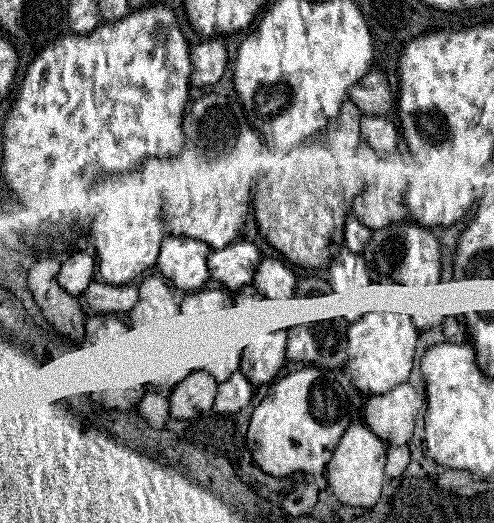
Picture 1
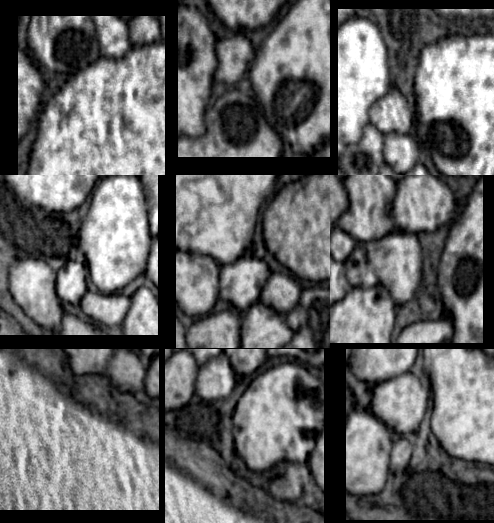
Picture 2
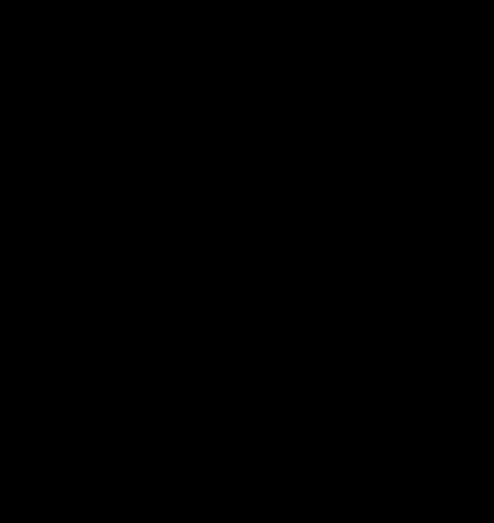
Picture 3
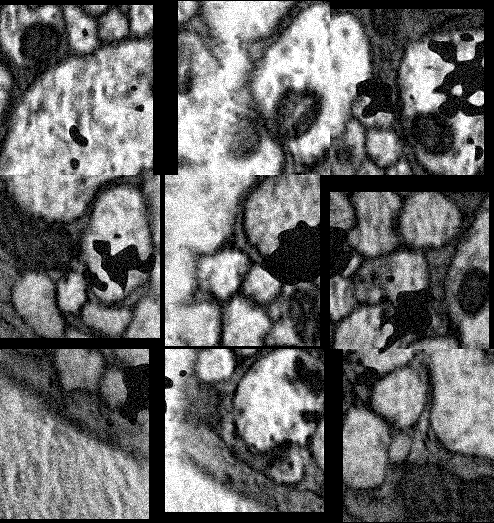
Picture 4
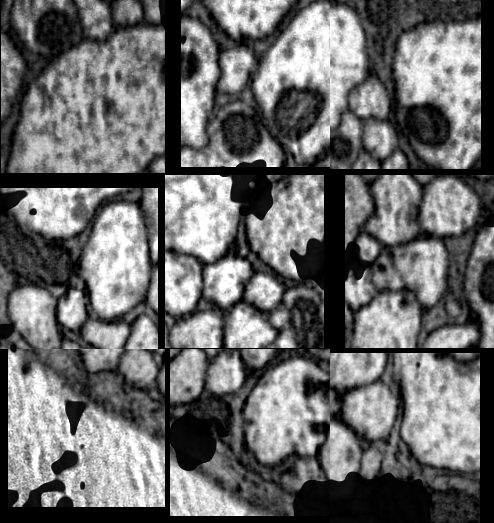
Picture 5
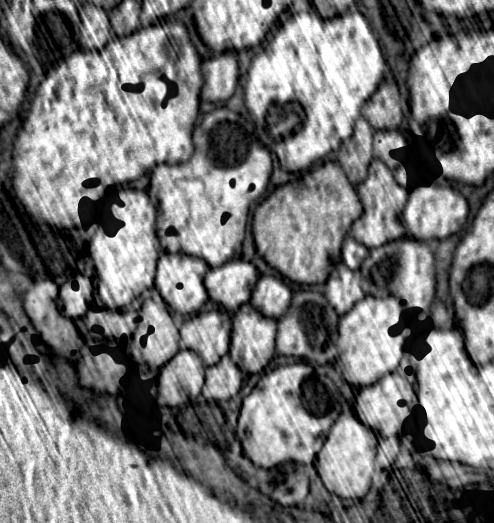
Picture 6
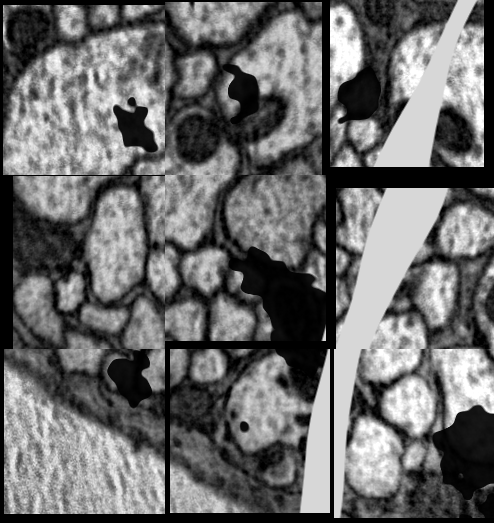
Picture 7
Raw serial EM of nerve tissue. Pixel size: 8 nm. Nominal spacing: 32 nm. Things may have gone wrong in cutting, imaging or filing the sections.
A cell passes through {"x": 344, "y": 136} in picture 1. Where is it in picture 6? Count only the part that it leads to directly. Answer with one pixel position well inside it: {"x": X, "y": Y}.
{"x": 356, "y": 154}

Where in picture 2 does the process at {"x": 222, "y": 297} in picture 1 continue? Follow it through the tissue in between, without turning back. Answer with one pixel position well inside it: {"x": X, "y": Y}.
{"x": 219, "y": 334}

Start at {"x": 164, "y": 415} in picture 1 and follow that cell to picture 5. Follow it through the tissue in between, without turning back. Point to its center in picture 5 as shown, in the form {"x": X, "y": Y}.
{"x": 138, "y": 367}

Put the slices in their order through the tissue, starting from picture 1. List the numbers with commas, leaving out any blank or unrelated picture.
1, 6, 7, 4, 2, 5

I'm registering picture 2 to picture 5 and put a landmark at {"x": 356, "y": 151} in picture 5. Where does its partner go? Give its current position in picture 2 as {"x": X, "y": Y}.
{"x": 378, "y": 164}

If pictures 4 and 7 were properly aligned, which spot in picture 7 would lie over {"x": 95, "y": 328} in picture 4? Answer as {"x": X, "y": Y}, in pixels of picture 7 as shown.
{"x": 93, "y": 327}

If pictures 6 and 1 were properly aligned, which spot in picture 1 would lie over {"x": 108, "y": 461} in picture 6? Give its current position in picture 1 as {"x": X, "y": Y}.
{"x": 117, "y": 466}

